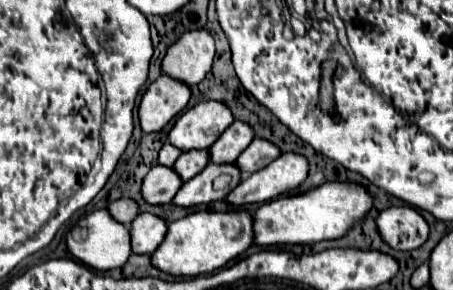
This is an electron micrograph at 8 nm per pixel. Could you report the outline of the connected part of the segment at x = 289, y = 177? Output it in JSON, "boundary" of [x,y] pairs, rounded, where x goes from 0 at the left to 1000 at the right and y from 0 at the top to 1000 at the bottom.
{"boundary":[[[623,528],[583,583],[552,597],[512,666],[503,693],[521,714],[547,700],[583,700],[609,686],[618,666],[645,659],[680,610],[680,548],[662,528]]]}

